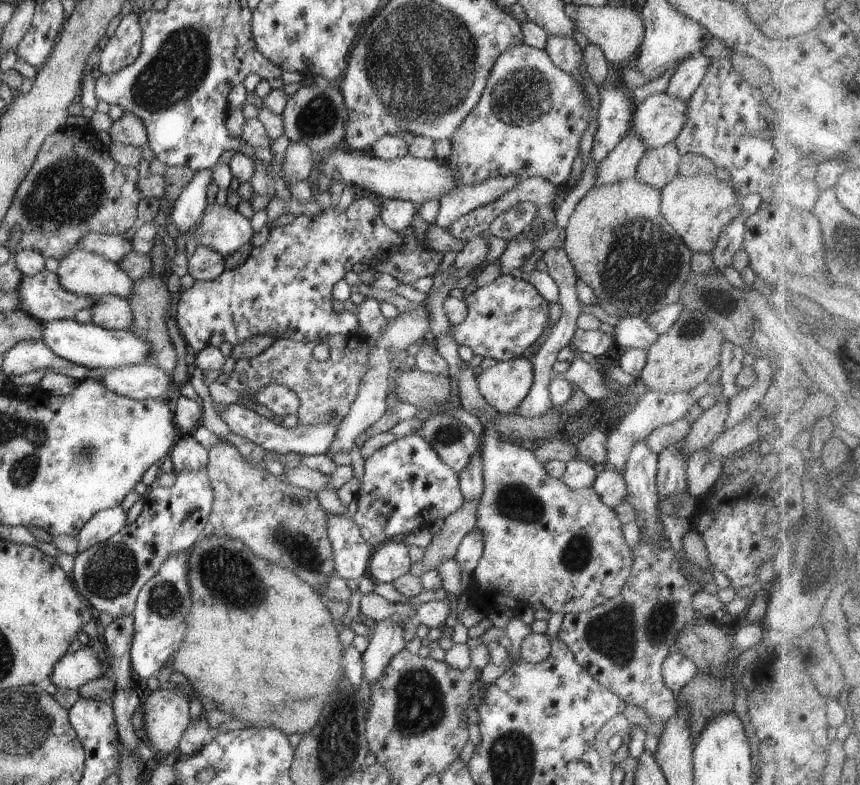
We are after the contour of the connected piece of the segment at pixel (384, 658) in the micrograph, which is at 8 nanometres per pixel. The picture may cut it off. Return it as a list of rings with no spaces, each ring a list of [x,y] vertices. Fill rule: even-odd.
[[[392,617],[385,618],[375,624],[369,645],[361,654],[363,678],[368,680],[370,686],[373,682],[380,680],[392,657],[405,648],[406,640],[403,631],[406,626],[408,625],[396,622]]]

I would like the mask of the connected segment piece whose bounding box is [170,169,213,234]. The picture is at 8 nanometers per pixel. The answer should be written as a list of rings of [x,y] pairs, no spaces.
[[[211,169],[197,170],[171,207],[171,220],[182,233],[197,224],[206,210],[206,190],[212,182]]]

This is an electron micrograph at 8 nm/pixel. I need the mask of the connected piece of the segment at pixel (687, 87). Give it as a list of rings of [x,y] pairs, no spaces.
[[[704,54],[684,59],[670,77],[665,93],[688,102],[694,89],[700,86],[711,61]]]

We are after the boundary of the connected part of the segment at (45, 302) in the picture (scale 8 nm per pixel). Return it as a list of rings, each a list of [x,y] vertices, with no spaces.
[[[47,269],[41,270],[32,276],[23,275],[17,286],[17,294],[19,295],[19,308],[17,309],[34,317],[39,323],[74,319],[79,310],[88,309],[94,303],[94,299],[65,291],[57,279],[57,274]]]

